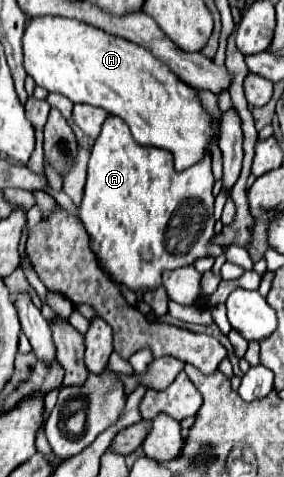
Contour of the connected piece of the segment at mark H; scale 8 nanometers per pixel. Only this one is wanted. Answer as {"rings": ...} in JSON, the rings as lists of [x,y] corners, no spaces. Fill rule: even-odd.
{"rings":[[[38,17],[26,23],[22,37],[24,69],[36,81],[36,85],[50,93],[60,93],[72,103],[86,103],[102,107],[104,111],[120,117],[132,131],[134,139],[144,147],[166,149],[174,155],[174,169],[184,171],[204,159],[204,153],[212,153],[212,145],[220,135],[220,127],[214,125],[214,117],[202,107],[198,91],[186,87],[168,65],[160,63],[150,51],[130,43],[128,39],[106,35],[102,29],[78,23],[76,19],[62,17]]]}

